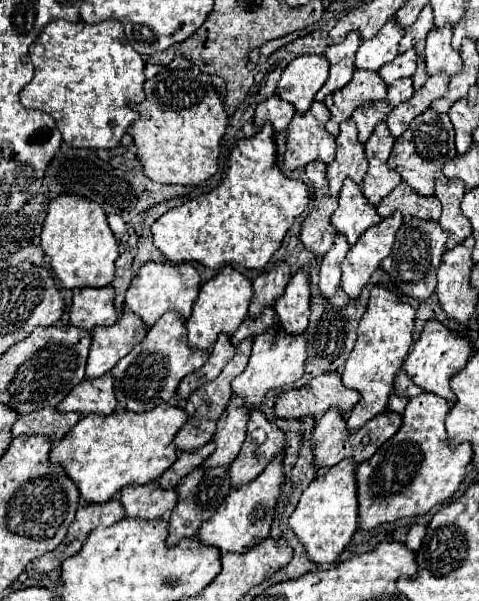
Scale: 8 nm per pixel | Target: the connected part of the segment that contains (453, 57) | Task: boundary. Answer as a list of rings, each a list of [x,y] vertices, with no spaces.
[[[444,25],[442,29],[432,29],[426,37],[426,69],[428,75],[448,73],[450,77],[462,69],[462,57],[450,45],[452,27]]]

